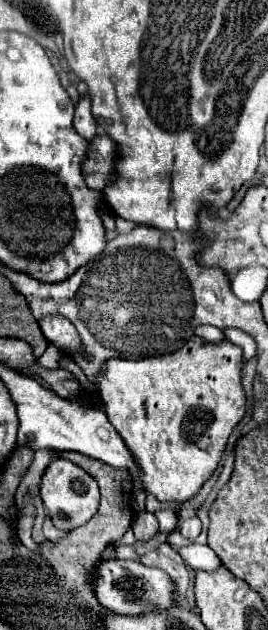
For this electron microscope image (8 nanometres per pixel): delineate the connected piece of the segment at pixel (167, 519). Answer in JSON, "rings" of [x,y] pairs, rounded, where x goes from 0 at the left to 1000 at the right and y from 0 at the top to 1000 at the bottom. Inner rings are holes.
{"rings":[[[597,810],[597,813],[575,813],[575,819],[597,829],[597,844],[642,844],[664,829],[657,813],[642,813],[642,810]]]}

